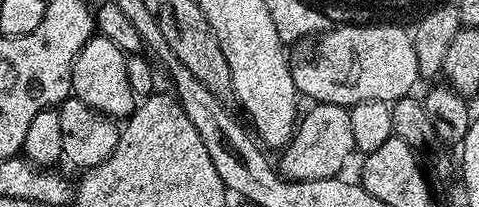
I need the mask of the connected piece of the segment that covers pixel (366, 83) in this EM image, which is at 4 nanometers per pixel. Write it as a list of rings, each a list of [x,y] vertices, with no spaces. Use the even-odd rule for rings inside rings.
[[[334,26],[320,36],[319,40],[321,40],[321,44],[317,47],[317,56],[314,59],[305,59],[302,63],[294,62],[292,64],[293,80],[295,81],[298,92],[304,98],[306,95],[309,101],[313,103],[330,103],[331,105],[351,108],[359,101],[371,101],[372,99],[378,99],[379,101],[392,105],[397,99],[408,96],[413,91],[412,87],[416,83],[419,83],[419,76],[416,65],[415,45],[413,44],[412,34],[408,30],[405,32],[401,27],[336,27]]]

